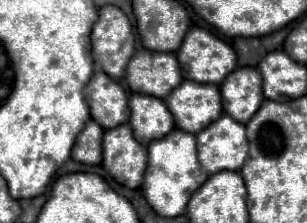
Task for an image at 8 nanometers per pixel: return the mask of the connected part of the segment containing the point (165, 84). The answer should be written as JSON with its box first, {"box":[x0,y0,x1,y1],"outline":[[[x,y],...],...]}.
{"box":[126,50,182,98],"outline":[[[138,50],[128,62],[126,82],[132,92],[166,98],[182,82],[176,54]]]}

